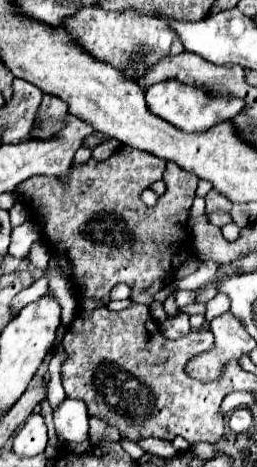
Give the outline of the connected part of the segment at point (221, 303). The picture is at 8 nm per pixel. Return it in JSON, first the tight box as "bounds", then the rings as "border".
{"bounds":[197,294,229,332],"border":[[[217,294],[213,300],[207,302],[207,312],[205,312],[205,322],[197,328],[199,332],[205,332],[211,324],[211,318],[215,318],[217,314],[223,314],[229,310],[229,298],[225,294]]]}

